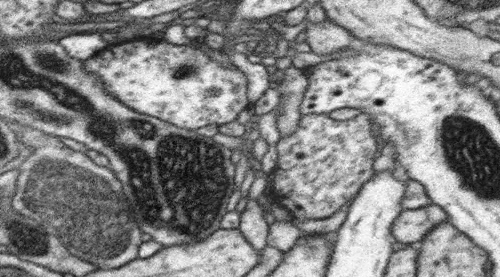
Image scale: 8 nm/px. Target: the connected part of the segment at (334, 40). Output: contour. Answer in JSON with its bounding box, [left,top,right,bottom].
[305,19,355,55]

